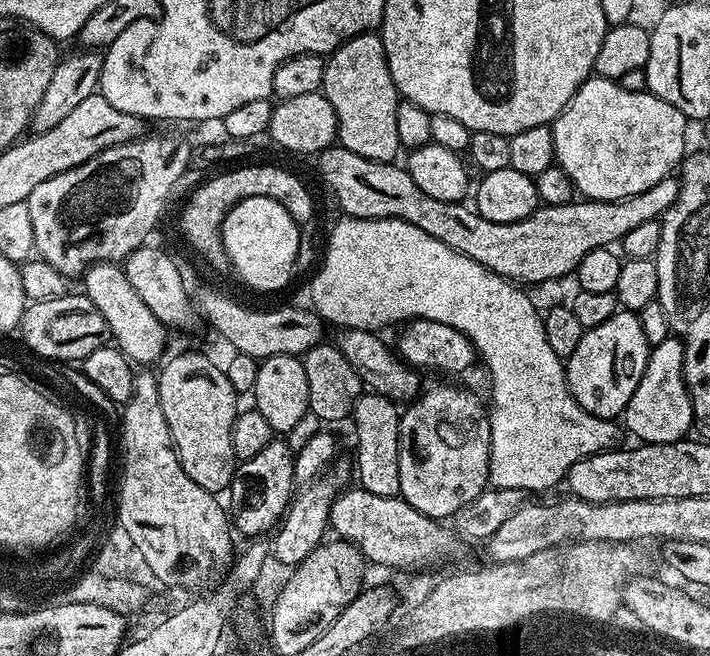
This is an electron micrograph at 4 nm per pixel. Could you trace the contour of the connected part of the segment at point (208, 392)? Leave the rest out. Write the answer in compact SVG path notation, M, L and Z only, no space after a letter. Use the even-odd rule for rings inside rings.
M180 352L168 358L163 361L164 369L159 369L158 383L162 414L166 414L170 426L172 446L182 462L182 470L186 470L202 490L220 494L231 485L238 467L232 441L238 394L230 386L230 378L226 378L223 367L207 360L202 353Z

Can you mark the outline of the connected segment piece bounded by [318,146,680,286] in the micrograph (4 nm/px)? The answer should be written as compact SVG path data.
M333 146L324 149L319 153L320 176L324 179L326 187L332 191L334 199L340 203L341 213L344 216L353 216L356 220L404 220L407 224L418 226L418 230L426 230L430 238L438 238L450 250L458 254L466 254L466 258L474 258L482 266L486 266L491 272L496 272L503 276L505 280L511 280L520 286L528 284L544 284L547 280L560 280L563 276L571 277L575 273L576 267L590 254L590 250L607 248L615 245L634 226L642 222L660 220L680 193L680 181L675 175L662 178L650 190L642 190L642 194L634 194L625 200L585 200L577 199L575 202L566 205L550 205L537 207L535 212L531 212L526 218L518 222L490 222L482 218L475 207L461 202L438 202L438 198L430 198L430 194L425 194L418 187L418 182L410 178L407 167L399 163L387 160L371 160L362 158L362 154L354 154L350 150Z

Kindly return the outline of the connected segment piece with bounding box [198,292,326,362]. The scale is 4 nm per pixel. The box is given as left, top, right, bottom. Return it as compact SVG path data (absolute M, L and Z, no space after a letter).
M204 292L200 300L198 296L198 308L203 319L204 316L208 319L209 326L232 350L250 354L258 362L267 356L300 356L325 339L325 321L307 307L272 308L269 312L255 312L252 308L243 308L224 292Z

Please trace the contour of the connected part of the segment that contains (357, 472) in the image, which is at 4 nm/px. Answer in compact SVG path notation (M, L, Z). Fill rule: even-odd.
M368 390L358 398L350 417L350 424L356 427L356 464L354 460L354 476L358 479L359 487L372 494L399 497L400 483L398 482L398 454L400 453L400 414L397 401L387 400L385 396Z

